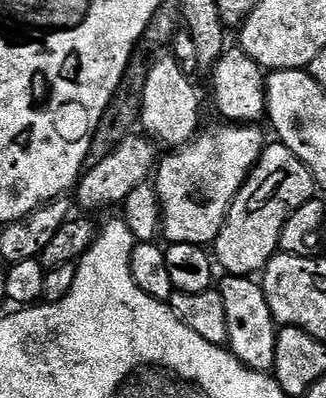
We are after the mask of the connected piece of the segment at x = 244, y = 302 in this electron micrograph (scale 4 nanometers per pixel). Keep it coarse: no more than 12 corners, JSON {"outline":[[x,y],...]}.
{"outline":[[223,277],[228,349],[273,371],[279,327],[261,285]]}

